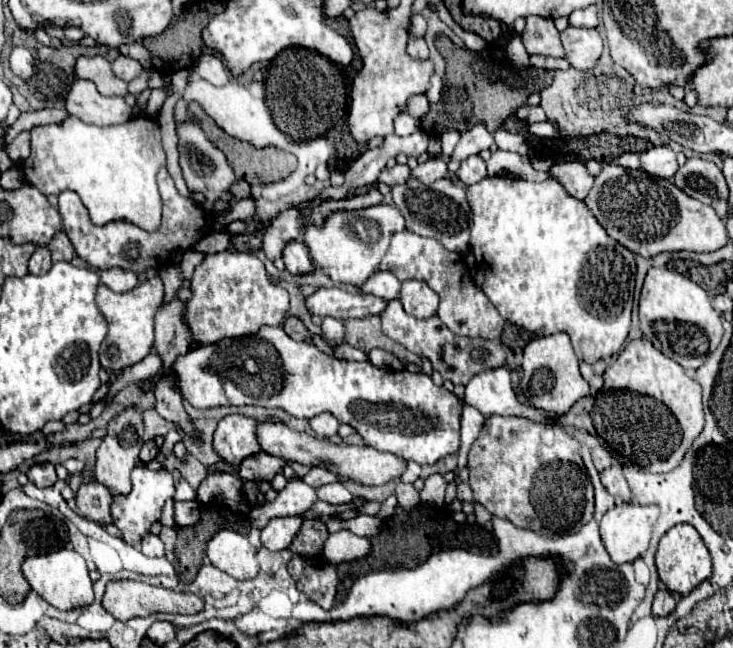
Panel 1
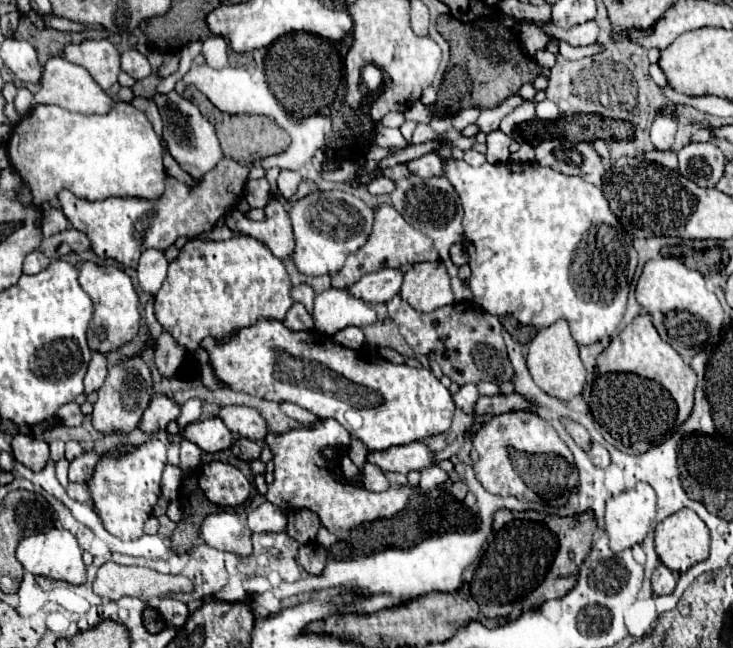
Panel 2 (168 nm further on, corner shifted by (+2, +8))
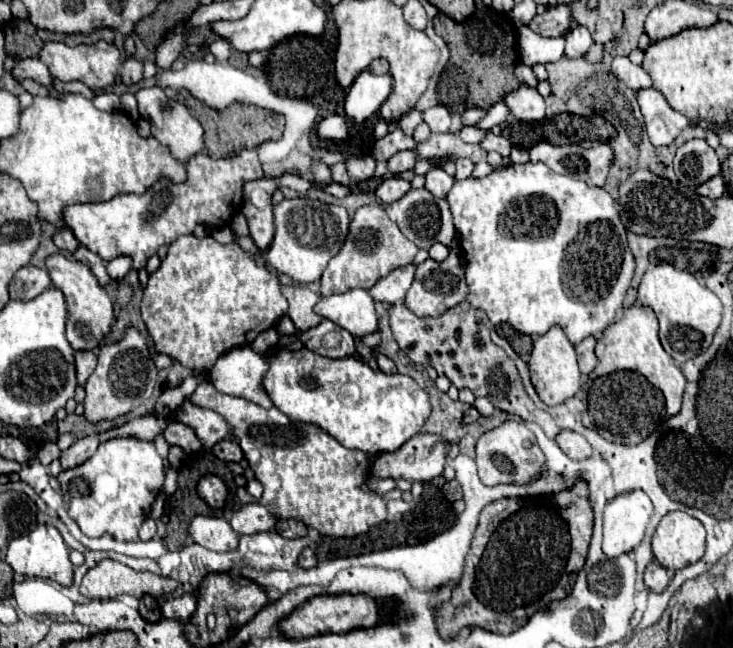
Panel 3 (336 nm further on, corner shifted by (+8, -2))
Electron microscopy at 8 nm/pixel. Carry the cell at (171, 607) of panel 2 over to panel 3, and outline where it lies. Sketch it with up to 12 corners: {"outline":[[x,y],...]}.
{"outline":[[190,594],[162,604],[162,616],[186,622],[196,610]]}

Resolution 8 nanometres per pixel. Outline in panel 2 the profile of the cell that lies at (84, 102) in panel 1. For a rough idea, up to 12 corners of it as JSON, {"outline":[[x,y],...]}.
{"outline":[[52,56],[34,104],[106,114],[112,98],[88,70]]}

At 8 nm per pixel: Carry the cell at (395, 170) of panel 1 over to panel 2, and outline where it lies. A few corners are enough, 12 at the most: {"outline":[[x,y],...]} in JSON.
{"outline":[[436,154],[408,162],[412,174],[444,176],[444,162]]}

